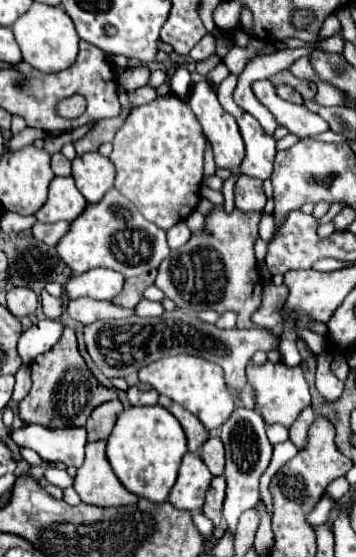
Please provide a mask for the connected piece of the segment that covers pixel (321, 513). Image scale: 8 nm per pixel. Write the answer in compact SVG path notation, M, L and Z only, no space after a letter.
M324 496L324 498L318 502L316 510L312 510L312 512L308 514L308 522L310 522L312 526L320 526L322 522L326 522L332 506L334 506L334 502L332 502L328 496Z

